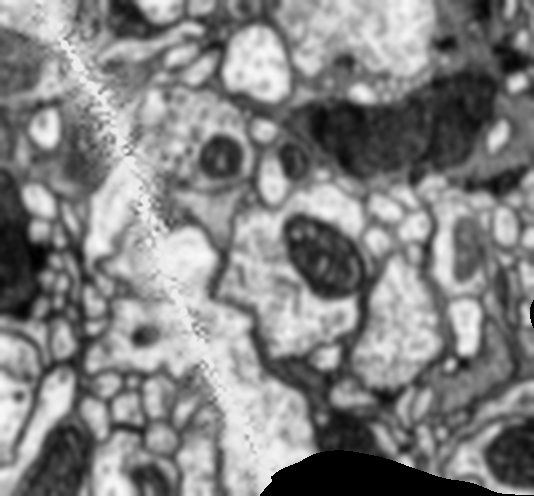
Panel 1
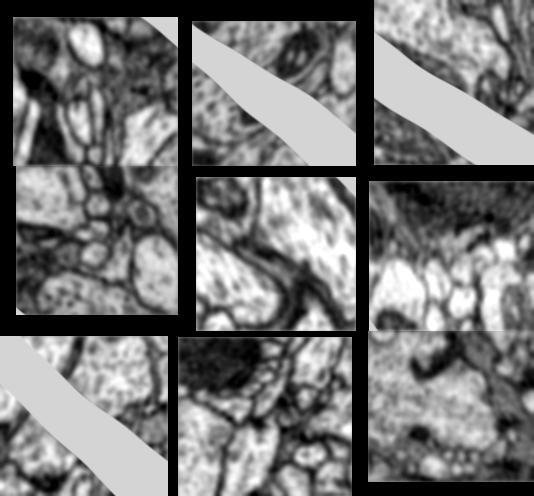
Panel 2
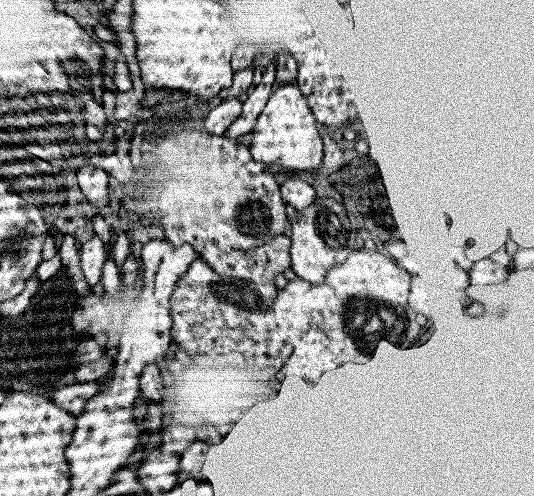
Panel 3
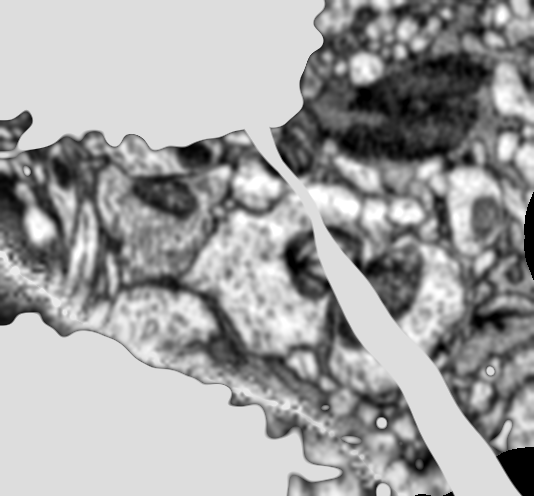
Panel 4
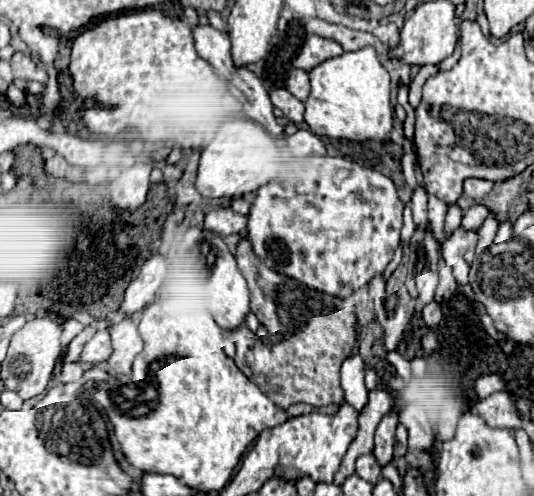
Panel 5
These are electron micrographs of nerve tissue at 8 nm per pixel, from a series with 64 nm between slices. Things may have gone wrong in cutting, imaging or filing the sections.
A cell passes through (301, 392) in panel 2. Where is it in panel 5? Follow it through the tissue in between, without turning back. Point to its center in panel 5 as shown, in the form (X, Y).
(383, 449)

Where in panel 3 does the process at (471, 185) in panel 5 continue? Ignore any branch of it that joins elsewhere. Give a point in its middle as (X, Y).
(94, 181)

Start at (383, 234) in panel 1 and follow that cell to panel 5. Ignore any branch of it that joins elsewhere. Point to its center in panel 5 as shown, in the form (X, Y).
(127, 346)

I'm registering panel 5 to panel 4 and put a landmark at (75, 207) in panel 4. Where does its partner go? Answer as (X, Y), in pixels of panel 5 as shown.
(386, 335)

